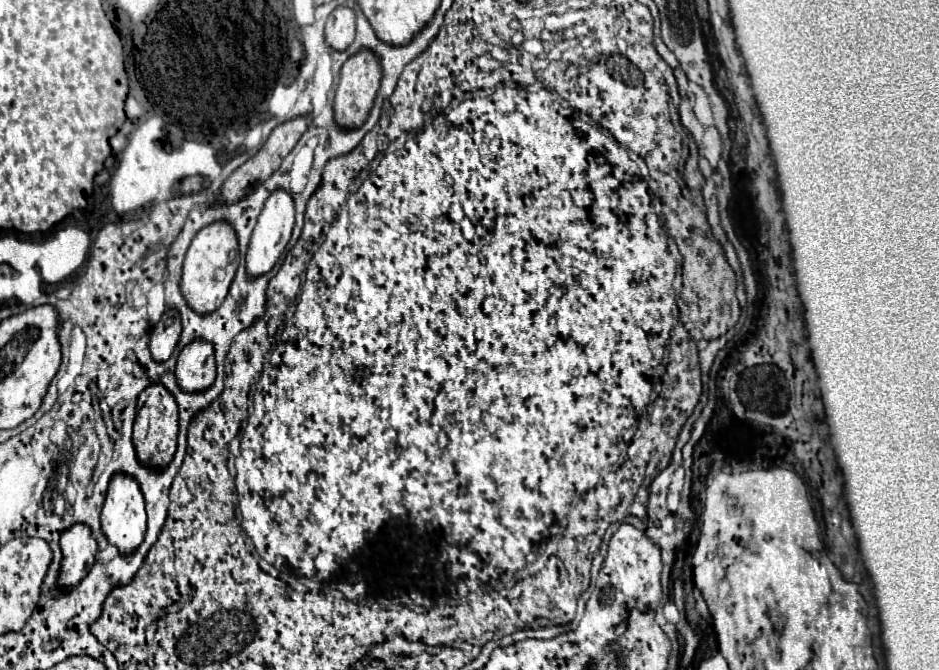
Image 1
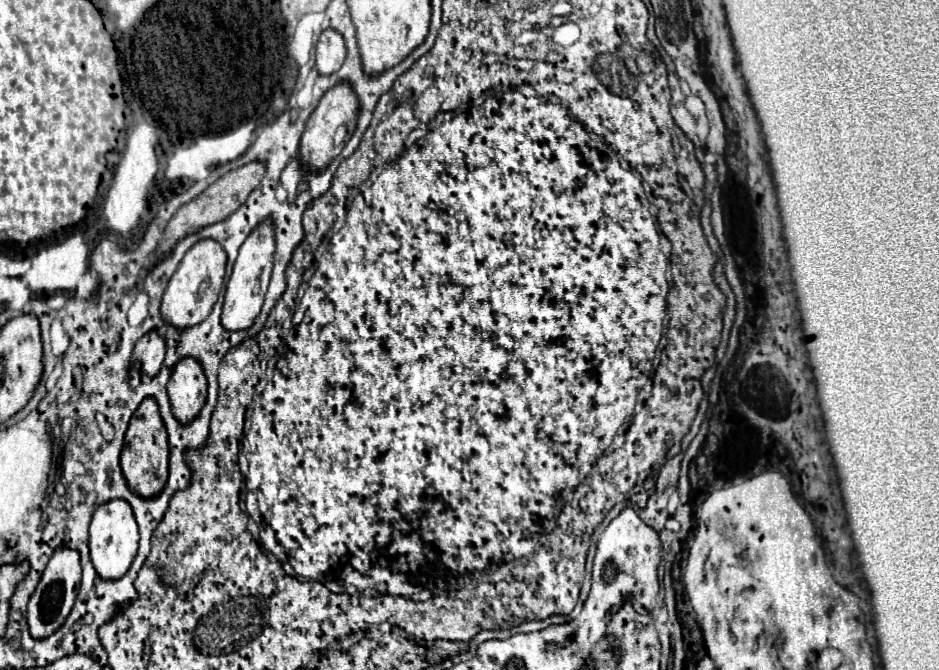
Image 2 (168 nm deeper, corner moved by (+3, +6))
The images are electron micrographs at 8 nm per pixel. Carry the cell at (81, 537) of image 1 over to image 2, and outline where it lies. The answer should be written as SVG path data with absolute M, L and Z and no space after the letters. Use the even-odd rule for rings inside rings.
M58 548L54 552L54 556L50 558L34 594L30 596L28 602L28 610L26 610L26 620L28 620L28 630L30 636L34 640L44 640L48 636L52 636L68 618L74 602L76 602L76 594L78 594L78 586L80 586L80 556L78 552L72 552L70 548Z

